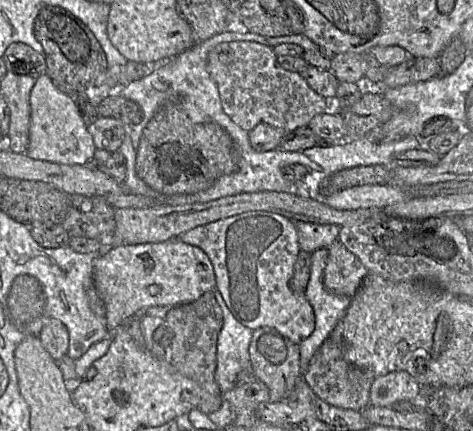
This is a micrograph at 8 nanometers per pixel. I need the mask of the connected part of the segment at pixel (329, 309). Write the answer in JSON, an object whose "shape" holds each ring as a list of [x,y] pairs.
{"shape":[[[328,248],[318,249],[311,255],[310,276],[305,296],[314,311],[315,328],[311,335],[299,344],[302,375],[315,352],[345,315],[351,302],[349,297],[335,295],[325,288],[323,280],[327,258]]]}

